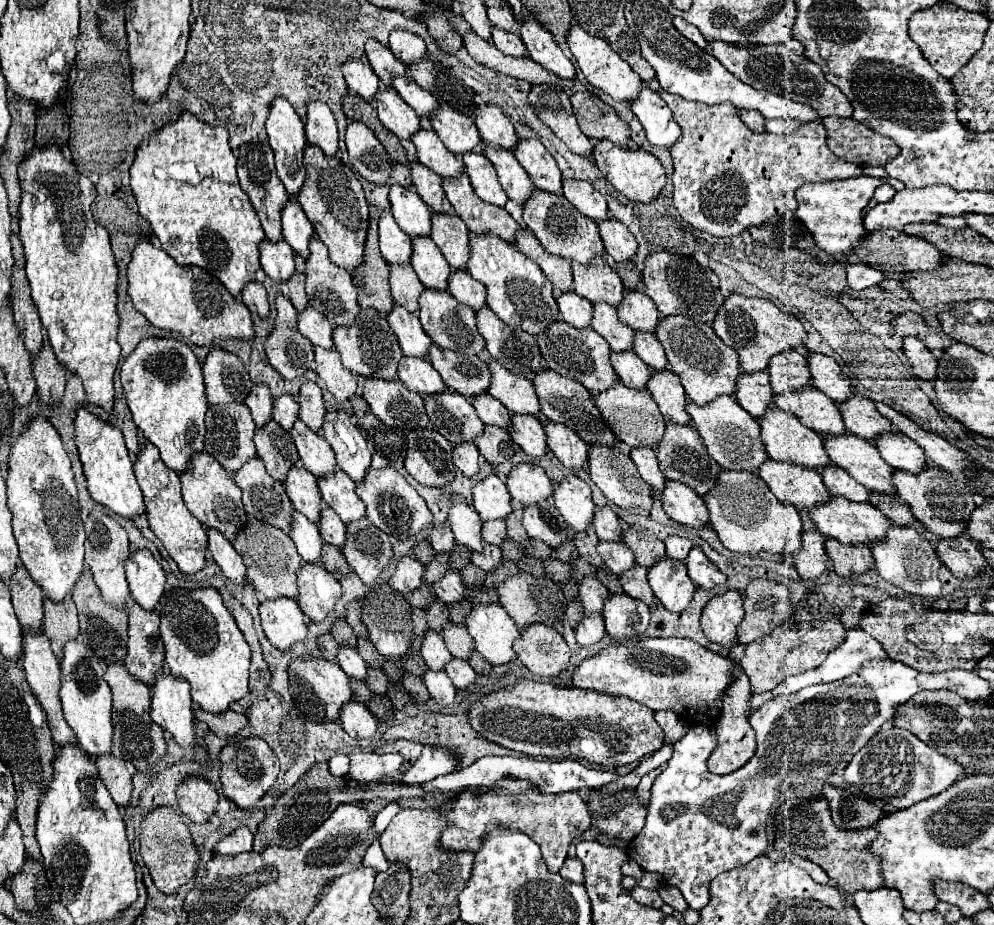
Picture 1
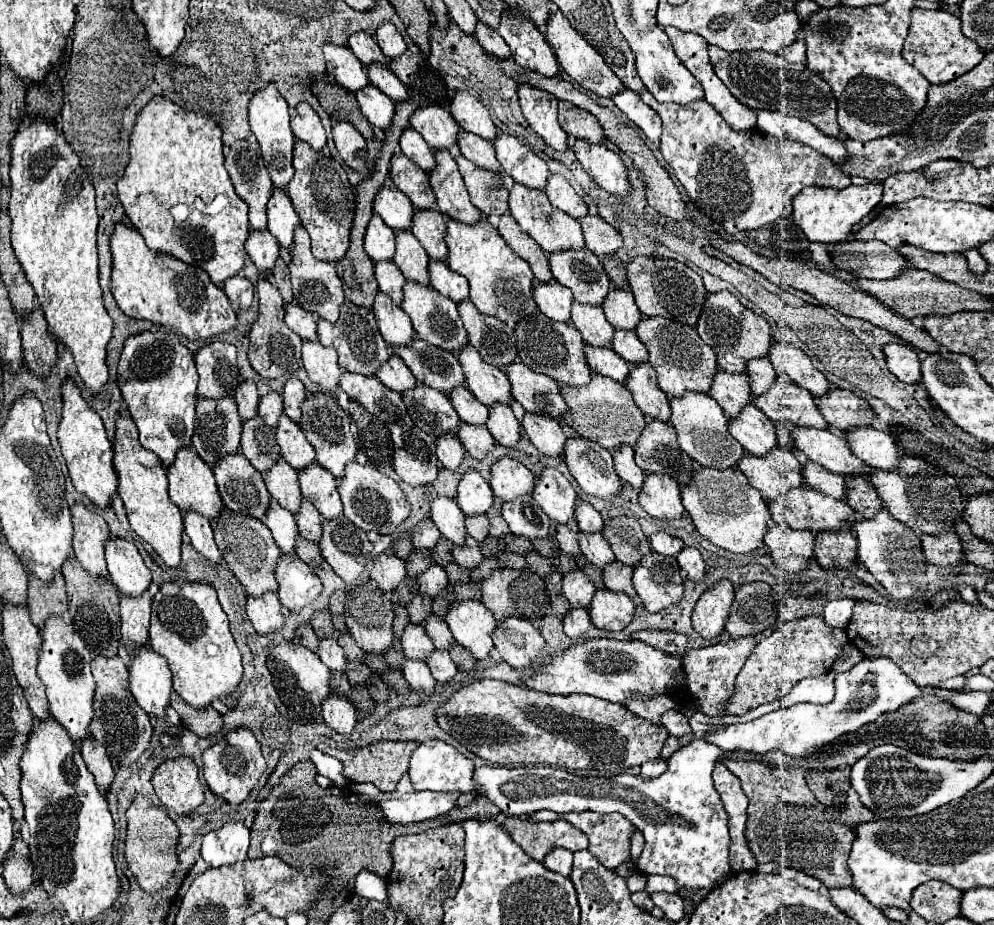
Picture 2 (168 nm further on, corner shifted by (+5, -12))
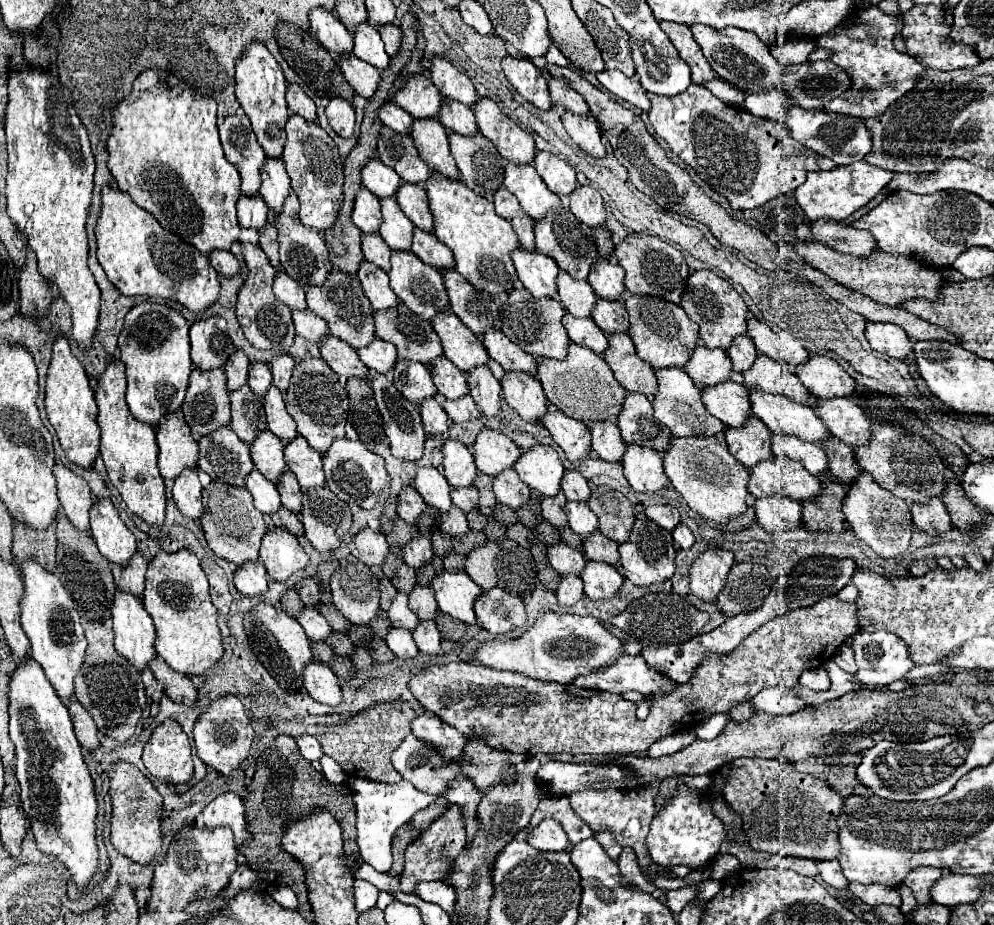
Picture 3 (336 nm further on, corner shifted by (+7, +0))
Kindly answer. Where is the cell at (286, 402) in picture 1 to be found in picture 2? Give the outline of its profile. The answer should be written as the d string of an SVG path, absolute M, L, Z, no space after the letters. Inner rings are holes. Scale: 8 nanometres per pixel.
M269 392L265 396L261 396L259 400L259 416L271 426L275 428L275 424L279 422L279 416L283 414L283 398L279 392Z

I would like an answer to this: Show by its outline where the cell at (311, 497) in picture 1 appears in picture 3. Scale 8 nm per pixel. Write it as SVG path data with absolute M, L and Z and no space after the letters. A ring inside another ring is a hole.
M269 430L261 432L255 438L255 442L251 446L251 458L257 466L257 470L275 484L287 470L285 456L283 456L283 442Z

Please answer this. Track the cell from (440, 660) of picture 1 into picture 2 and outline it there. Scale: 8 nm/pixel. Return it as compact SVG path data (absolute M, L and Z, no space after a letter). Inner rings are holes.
M407 624L405 626L403 638L401 638L401 646L403 646L405 656L419 658L419 660L425 660L431 654L431 650L435 648L431 644L429 636L425 634L423 626L419 626L419 624Z

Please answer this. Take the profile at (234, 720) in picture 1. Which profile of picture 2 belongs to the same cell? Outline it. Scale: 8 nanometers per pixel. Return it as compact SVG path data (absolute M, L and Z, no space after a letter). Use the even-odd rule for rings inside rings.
M175 690L171 692L171 706L181 716L183 726L187 726L197 736L205 738L205 736L213 736L213 734L219 734L221 732L223 720L221 720L221 714L215 708L211 708L211 706L201 708L201 710L191 708L187 702L183 702L179 698L179 694Z

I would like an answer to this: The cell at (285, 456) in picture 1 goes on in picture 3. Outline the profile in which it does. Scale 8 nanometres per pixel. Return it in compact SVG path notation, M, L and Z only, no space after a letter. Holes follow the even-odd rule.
M245 384L229 394L231 398L231 430L245 442L253 444L259 432L267 430L267 418L263 410L263 400L257 398Z

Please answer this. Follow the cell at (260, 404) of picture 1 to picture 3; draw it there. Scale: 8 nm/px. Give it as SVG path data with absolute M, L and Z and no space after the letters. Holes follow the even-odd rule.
M239 350L235 352L229 362L225 364L225 374L227 374L227 388L233 392L235 388L241 388L243 384L247 384L249 378L249 360L247 356Z

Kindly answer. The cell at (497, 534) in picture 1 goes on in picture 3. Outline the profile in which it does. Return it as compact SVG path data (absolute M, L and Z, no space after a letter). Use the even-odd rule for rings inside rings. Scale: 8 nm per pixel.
M471 486L471 488L455 488L451 492L451 500L465 514L469 514L475 508L479 508L479 492L477 492L475 486Z

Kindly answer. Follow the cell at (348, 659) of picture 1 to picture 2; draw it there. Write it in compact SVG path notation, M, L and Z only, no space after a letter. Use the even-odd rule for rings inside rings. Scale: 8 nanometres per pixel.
M323 638L319 640L319 650L317 650L321 662L335 672L343 672L345 670L345 656L343 656L343 648L337 644L335 638Z

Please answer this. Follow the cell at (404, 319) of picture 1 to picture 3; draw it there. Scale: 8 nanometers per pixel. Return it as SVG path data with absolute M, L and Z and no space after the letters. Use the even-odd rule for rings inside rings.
M363 260L357 276L373 310L389 310L399 304L397 296L389 288L389 276L381 268Z

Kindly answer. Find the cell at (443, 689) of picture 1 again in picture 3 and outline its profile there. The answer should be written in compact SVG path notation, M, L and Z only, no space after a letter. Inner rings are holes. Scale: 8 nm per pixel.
M391 628L387 638L385 638L387 646L391 648L391 652L397 656L397 658L403 658L403 660L413 660L417 658L419 650L417 646L413 644L413 636L411 632L407 630L401 630L401 628Z

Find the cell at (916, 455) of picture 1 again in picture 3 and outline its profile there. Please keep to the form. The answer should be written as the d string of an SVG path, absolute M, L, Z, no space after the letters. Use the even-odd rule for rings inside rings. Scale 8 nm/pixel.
M851 398L819 400L819 418L827 424L829 432L849 446L863 446L871 440L871 420L861 406Z

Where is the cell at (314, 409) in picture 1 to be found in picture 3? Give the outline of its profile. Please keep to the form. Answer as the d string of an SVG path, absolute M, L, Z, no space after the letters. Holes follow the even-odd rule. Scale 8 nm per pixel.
M287 354L273 358L273 362L271 362L273 384L275 384L281 392L287 392L289 380L291 380L291 374L293 374L293 368L295 368L295 360L293 360L291 356L287 356Z

